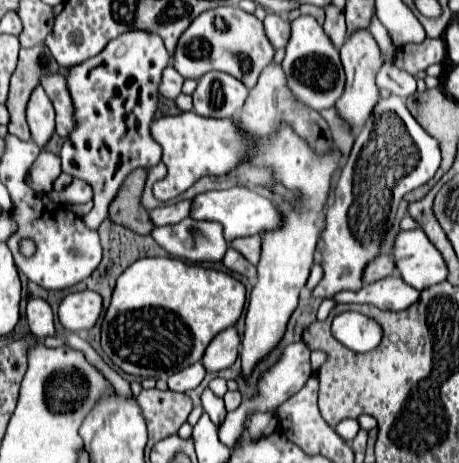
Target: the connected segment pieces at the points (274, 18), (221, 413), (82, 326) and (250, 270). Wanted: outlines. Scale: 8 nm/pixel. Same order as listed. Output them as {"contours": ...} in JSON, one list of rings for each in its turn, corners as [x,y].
{"contours":[[[[273,12],[267,14],[263,24],[265,24],[265,34],[269,36],[271,44],[275,48],[285,48],[291,36],[291,24],[281,14],[273,14]]],[[[207,388],[207,390],[203,392],[203,396],[201,396],[201,402],[203,402],[203,408],[205,408],[205,412],[209,414],[211,422],[213,422],[215,426],[221,426],[223,420],[225,420],[225,414],[227,414],[227,410],[225,410],[225,406],[223,406],[223,398],[213,396],[213,392]]],[[[73,292],[67,294],[59,306],[59,322],[69,332],[91,330],[103,312],[103,298],[97,292]]],[[[227,248],[227,254],[223,258],[223,264],[231,270],[231,272],[237,272],[237,274],[243,274],[247,276],[251,282],[255,282],[257,278],[257,270],[253,264],[249,264],[249,260],[245,260],[245,256],[241,256],[241,252],[237,252],[235,248]]]]}

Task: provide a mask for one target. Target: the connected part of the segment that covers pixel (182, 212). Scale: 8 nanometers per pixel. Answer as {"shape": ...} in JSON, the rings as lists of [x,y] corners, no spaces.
{"shape":[[[181,200],[177,204],[169,204],[169,206],[161,206],[151,210],[151,220],[157,226],[165,226],[165,224],[177,224],[183,218],[187,218],[191,212],[191,200]]]}

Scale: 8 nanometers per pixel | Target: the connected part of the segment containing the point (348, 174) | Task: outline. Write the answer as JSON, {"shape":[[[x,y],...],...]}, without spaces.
{"shape":[[[399,96],[379,100],[373,116],[355,138],[347,166],[335,188],[335,200],[327,208],[327,226],[321,232],[325,246],[319,260],[323,278],[313,290],[315,298],[333,298],[343,290],[363,288],[363,272],[381,254],[381,244],[393,226],[401,198],[429,182],[439,166],[439,142],[417,124],[405,100]]]}

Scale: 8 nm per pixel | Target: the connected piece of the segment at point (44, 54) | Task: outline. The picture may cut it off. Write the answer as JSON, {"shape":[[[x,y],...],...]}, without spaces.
{"shape":[[[39,44],[33,48],[21,48],[17,68],[11,76],[11,90],[7,100],[7,110],[11,114],[9,134],[17,136],[19,140],[31,140],[31,132],[25,120],[25,108],[29,102],[29,96],[43,76],[57,74],[57,72],[59,72],[59,64],[51,56],[45,44]]]}

